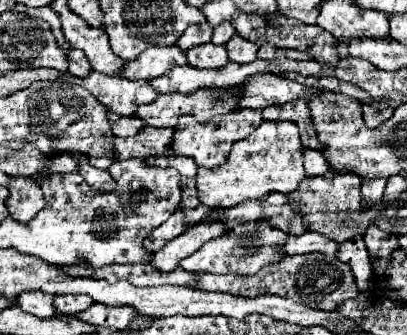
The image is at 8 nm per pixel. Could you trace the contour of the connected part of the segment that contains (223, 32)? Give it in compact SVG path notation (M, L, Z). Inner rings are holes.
M226 20L226 22L222 22L220 26L214 28L212 42L214 42L214 44L226 44L226 40L230 40L230 36L234 36L234 34L236 34L236 32L234 32L234 26Z

